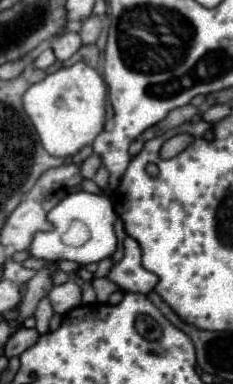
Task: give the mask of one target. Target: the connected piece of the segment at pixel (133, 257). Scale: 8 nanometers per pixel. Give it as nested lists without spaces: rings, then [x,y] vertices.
[[[126,238],[124,258],[116,262],[108,274],[108,280],[114,282],[122,292],[148,294],[156,286],[158,276],[142,268],[140,256],[142,256],[142,250],[138,242],[134,238]]]

